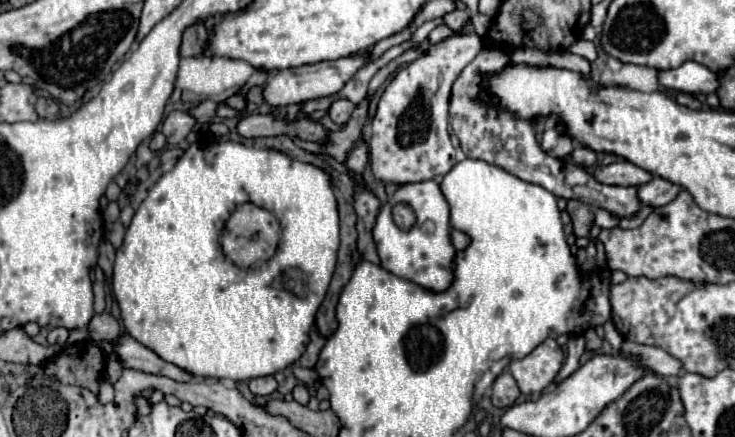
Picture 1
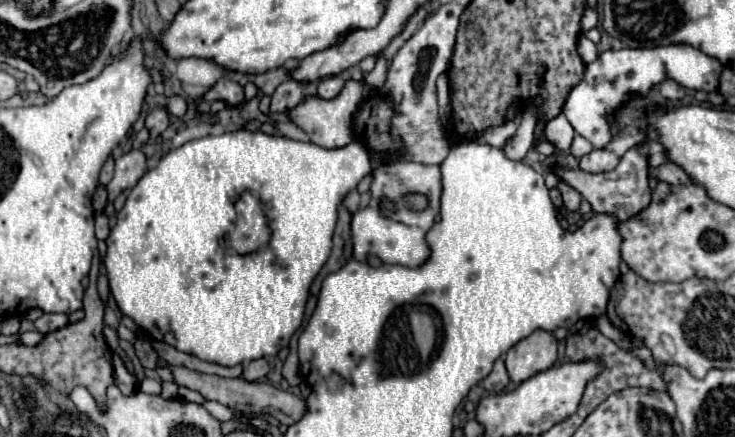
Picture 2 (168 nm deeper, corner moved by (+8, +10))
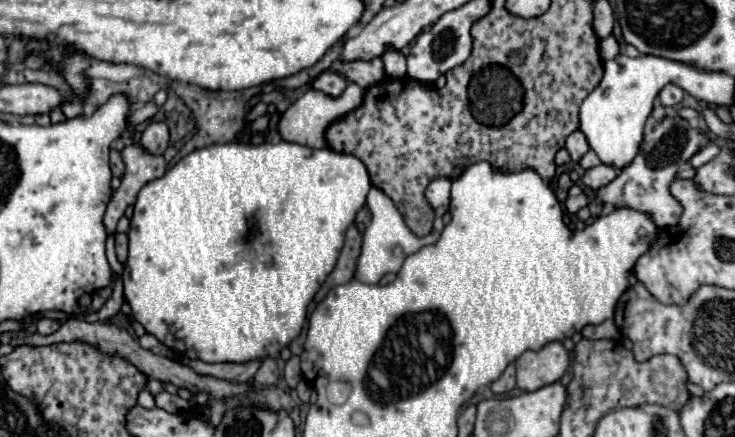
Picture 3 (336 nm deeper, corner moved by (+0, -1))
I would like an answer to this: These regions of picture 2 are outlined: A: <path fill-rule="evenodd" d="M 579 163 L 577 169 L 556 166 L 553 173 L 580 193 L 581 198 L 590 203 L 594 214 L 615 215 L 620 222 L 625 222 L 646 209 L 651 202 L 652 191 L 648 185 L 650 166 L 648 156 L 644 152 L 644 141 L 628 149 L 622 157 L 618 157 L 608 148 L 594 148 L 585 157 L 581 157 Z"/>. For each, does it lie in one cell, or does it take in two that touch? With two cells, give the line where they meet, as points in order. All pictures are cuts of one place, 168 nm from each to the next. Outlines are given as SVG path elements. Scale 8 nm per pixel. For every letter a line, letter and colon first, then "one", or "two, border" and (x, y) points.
A: two, border (620, 157), (613, 168), (603, 172), (592, 173), (578, 168)

